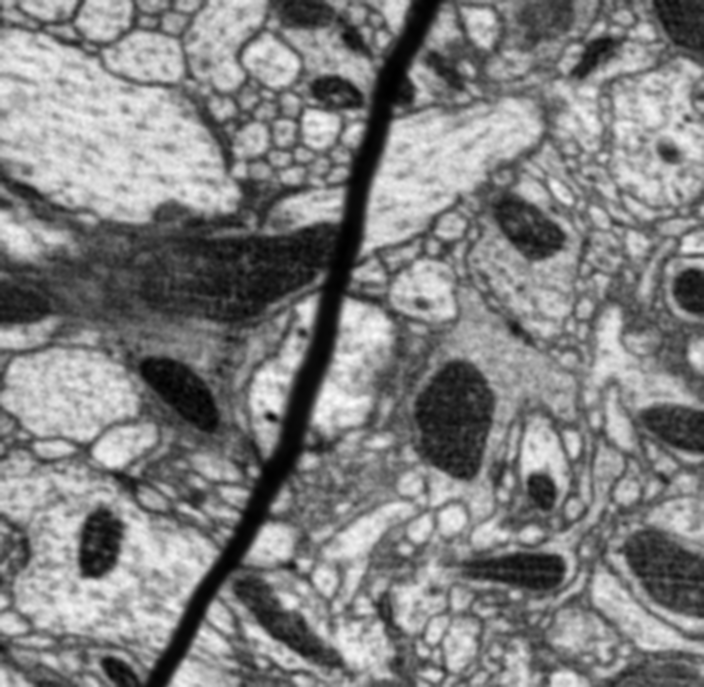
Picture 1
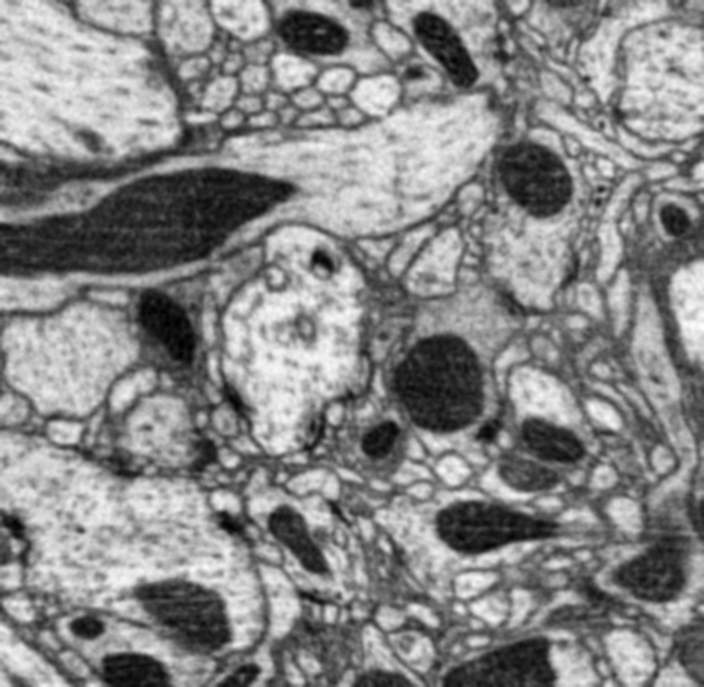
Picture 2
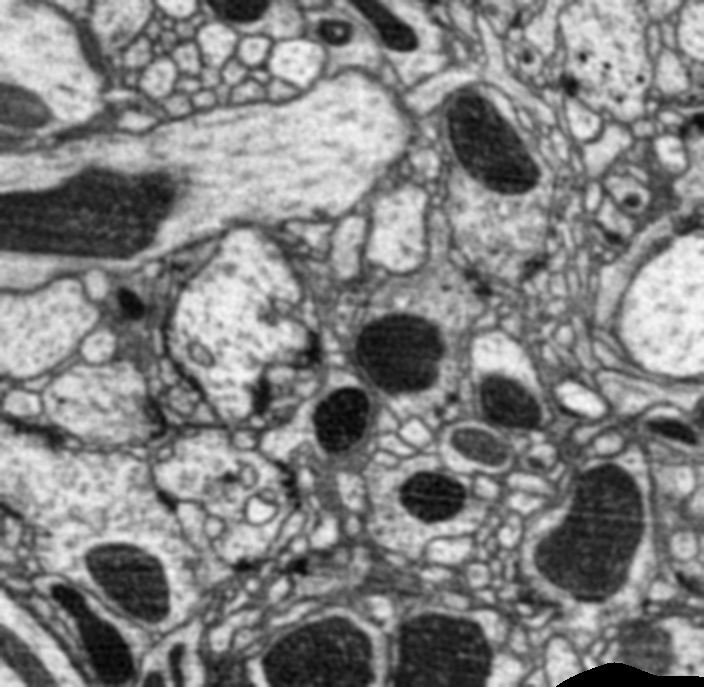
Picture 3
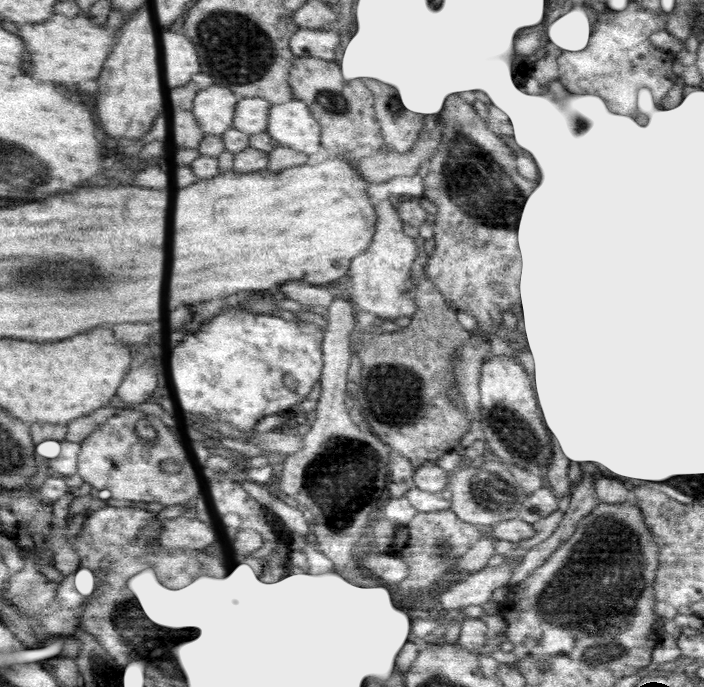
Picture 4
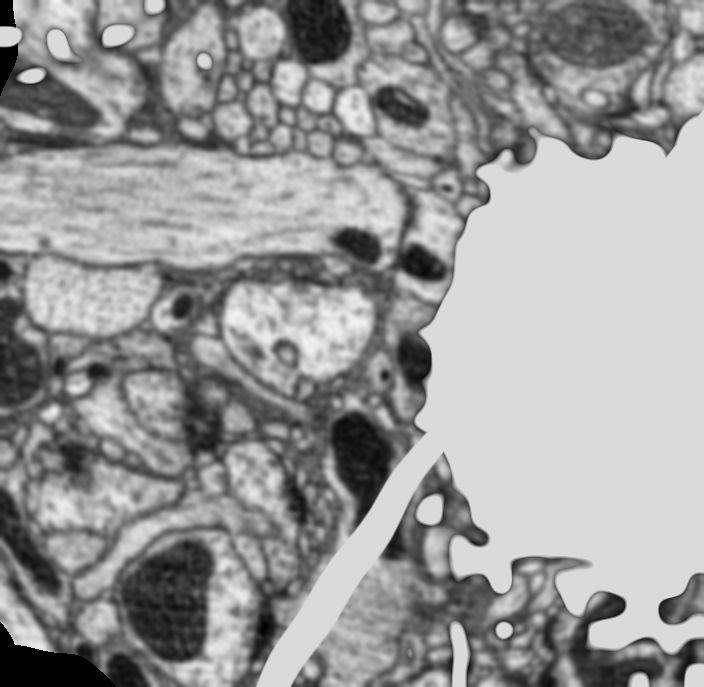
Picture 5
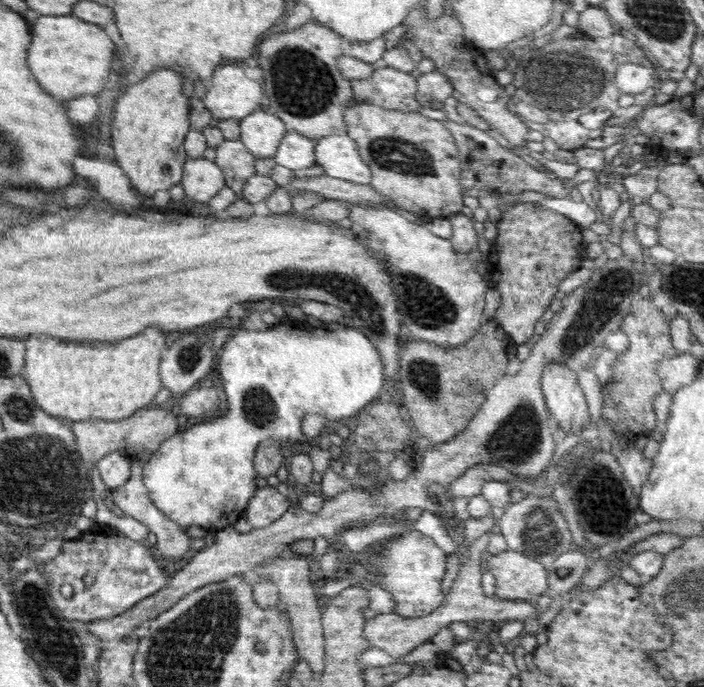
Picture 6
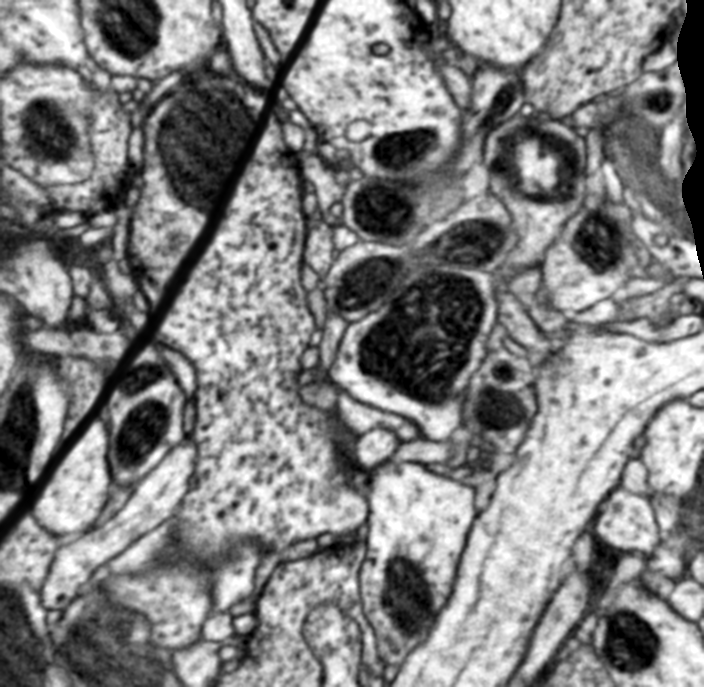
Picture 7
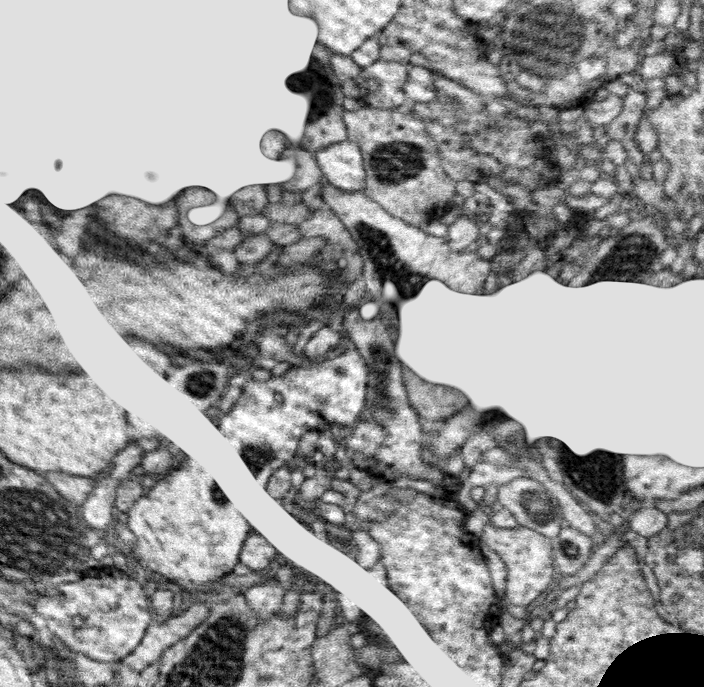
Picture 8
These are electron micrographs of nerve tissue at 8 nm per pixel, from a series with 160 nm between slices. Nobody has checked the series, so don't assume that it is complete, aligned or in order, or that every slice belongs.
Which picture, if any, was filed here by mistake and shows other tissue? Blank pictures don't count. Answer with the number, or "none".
7

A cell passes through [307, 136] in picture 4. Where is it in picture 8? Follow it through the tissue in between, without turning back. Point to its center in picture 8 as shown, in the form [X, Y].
[343, 164]

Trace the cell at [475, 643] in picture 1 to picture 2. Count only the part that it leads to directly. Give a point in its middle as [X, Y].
[492, 608]

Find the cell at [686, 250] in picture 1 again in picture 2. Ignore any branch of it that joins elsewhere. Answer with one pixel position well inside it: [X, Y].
[703, 175]

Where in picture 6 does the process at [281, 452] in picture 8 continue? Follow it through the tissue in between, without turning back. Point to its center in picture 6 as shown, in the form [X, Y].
[269, 376]

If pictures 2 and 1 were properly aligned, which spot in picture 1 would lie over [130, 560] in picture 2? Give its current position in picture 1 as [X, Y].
[141, 603]

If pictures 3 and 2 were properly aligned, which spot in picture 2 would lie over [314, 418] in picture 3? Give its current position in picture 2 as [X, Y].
[354, 446]

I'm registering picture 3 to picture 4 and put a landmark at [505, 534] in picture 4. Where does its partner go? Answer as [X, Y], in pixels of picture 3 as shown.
[494, 486]

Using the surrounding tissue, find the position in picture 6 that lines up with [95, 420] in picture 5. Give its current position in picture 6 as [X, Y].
[126, 510]

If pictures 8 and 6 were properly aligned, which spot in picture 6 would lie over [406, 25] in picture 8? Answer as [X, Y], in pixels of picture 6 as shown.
[411, 34]

